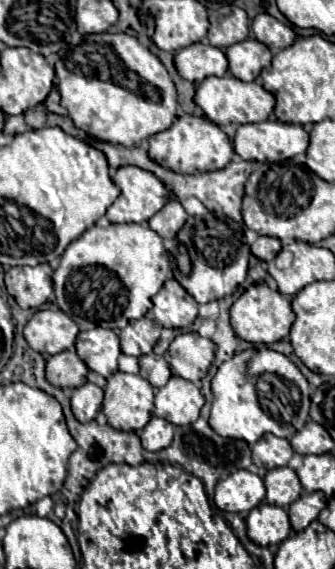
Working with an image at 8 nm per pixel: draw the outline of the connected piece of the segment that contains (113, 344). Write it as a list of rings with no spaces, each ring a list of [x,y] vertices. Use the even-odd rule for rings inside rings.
[[[94,328],[80,332],[76,340],[76,350],[86,366],[104,378],[118,370],[118,356],[122,352],[120,340],[112,330]]]

